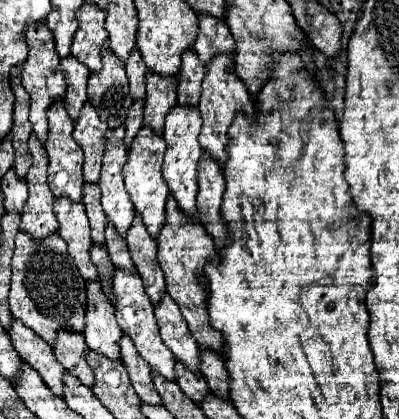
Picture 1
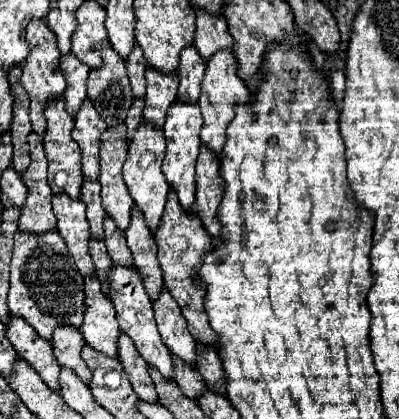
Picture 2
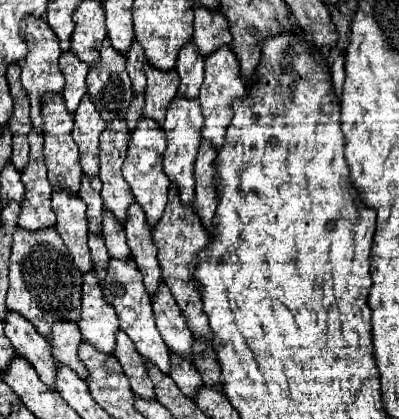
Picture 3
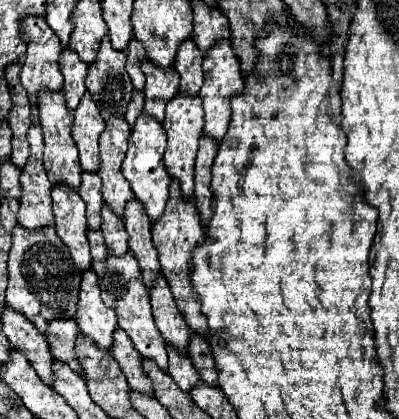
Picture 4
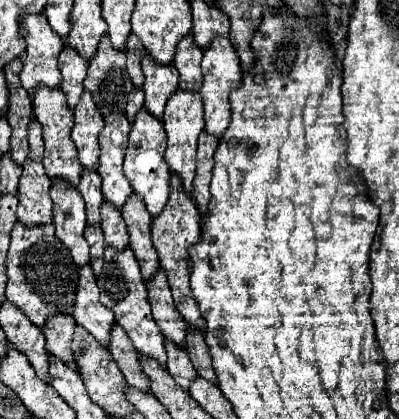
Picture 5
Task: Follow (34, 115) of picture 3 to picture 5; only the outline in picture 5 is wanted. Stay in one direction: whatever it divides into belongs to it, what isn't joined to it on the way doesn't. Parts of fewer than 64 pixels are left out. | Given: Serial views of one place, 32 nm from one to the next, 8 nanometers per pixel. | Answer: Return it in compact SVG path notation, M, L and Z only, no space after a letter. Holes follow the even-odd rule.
M30 14L22 20L22 32L26 38L26 58L20 72L22 86L32 96L38 86L60 88L62 76L58 70L58 54L64 48L60 36L50 28L44 14Z

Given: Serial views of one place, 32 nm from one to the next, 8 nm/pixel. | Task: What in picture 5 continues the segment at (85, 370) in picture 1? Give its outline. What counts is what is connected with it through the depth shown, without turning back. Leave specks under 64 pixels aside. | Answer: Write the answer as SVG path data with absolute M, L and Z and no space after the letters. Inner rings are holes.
M52 316L46 322L44 328L44 336L46 336L46 348L52 356L56 356L58 360L62 360L64 364L68 364L72 370L78 370L78 364L72 356L72 336L74 336L74 328L76 322L72 320L72 316Z

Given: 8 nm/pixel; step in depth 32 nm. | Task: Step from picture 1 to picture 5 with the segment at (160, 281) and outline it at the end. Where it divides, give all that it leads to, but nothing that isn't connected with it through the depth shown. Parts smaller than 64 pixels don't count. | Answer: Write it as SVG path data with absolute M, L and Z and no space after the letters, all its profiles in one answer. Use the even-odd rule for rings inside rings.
M134 194L126 200L126 204L122 208L122 218L124 218L128 234L130 234L130 250L134 252L134 256L142 268L144 280L150 282L150 278L160 268L158 254L156 254L156 250L152 246L152 238L150 238L152 216L148 214L144 202Z

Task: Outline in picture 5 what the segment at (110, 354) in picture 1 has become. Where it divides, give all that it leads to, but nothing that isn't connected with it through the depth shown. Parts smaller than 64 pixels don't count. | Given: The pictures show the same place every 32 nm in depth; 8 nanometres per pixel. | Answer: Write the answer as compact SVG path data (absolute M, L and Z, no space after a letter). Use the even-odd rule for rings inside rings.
M84 266L78 272L80 272L80 282L76 290L74 320L88 334L92 334L100 342L100 346L108 346L110 330L116 324L116 318L112 316L110 308L100 304L100 292L92 268Z

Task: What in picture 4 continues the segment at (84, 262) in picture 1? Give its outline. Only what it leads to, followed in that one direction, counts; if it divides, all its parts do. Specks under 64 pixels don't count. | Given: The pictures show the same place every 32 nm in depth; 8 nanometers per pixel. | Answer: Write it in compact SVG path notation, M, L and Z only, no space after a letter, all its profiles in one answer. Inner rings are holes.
M54 186L52 190L52 204L56 216L56 234L68 246L72 260L78 270L88 270L92 266L90 248L86 240L86 204L72 192L68 186Z

